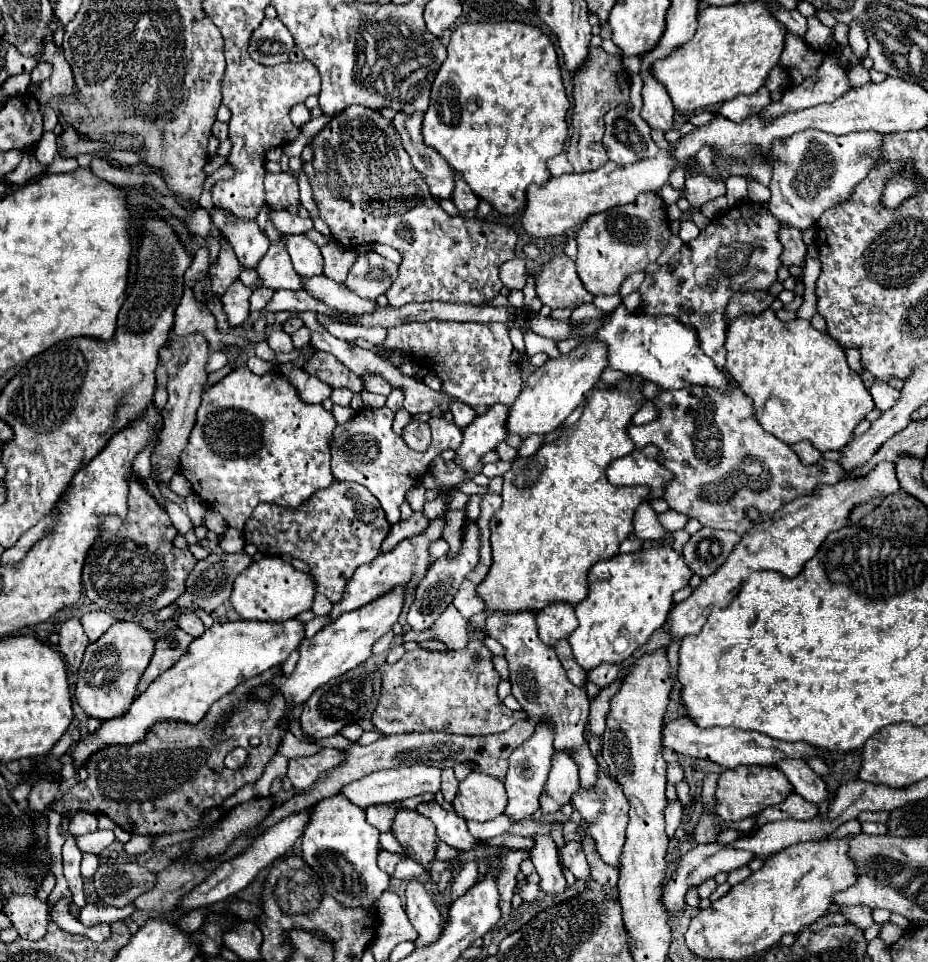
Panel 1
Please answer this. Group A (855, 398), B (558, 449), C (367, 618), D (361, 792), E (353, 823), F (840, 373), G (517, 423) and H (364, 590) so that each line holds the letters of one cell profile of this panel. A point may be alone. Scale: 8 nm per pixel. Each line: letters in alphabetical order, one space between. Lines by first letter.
A F
B
C
D
E
G
H

